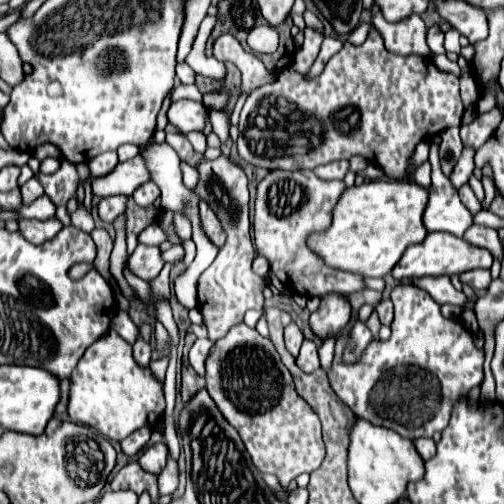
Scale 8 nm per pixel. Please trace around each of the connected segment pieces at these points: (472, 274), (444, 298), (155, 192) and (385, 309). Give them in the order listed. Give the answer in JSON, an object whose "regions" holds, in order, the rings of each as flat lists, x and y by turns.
{"regions":[[[469,270,469,272,459,274,459,280,461,284,469,284,475,290,485,290,491,284,489,270]],[[423,276,423,278,411,278,411,284,415,288,425,290,437,304,465,304,467,298,463,292,457,292,449,280,449,276]],[[155,182,143,184,141,188,137,188,137,190,133,192,133,198,135,198,137,206,141,206,141,208,149,208,149,206,153,206,153,204,159,200,159,196,161,196,161,190,157,188]],[[381,300,381,302,375,306,375,310,377,310,377,314,379,314,381,324,389,326,391,320,393,320,393,302,391,302,391,300]]]}

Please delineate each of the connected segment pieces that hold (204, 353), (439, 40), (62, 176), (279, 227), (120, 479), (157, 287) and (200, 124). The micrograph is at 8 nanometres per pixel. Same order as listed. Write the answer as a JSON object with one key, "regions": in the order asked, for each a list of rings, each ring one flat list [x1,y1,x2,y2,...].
{"regions":[[[199,338,199,340,193,344,191,352,189,352,189,362,191,362,191,366,195,368,195,372,197,372,199,376,205,376,205,360,207,360,207,356,209,356,213,344,215,344,215,342,209,340,209,338]],[[431,26,427,30,427,44,429,44,429,48,431,48,433,54,445,54,445,48,443,48,443,32,437,26]],[[63,160,61,168,55,174,51,174,51,176,37,174,37,178,39,178,39,182,45,188,45,194,57,206,57,214,55,216,61,220,63,226,69,226,71,224,71,214,67,212,67,202,75,196,77,186,81,182,75,164,71,164,69,160]],[[277,172,269,174,257,188,257,200,255,200,255,216,253,216,253,234,255,234,255,248,259,256,265,256,271,264,271,274,277,276,285,288,301,294,301,296,315,296,321,298,323,294,329,292,339,292,339,294,353,294,353,292,361,292,365,290,363,278,351,272,343,272,343,270,335,270,331,266,327,266,323,262,323,258,319,254,315,254,309,246,307,246,307,238,315,232,325,232,331,226,333,220,333,208,341,198,341,190,343,190,343,182,341,180,333,180,333,182,325,182,325,200,327,206,315,206,313,210,305,206,301,206,299,210,295,210,291,216,275,216,271,212,269,206,269,188,275,184,277,180]],[[129,462,115,474,115,478,111,480,111,490,133,490,137,494,147,490,151,494,153,502,159,498,157,478,153,474,145,472,137,462]],[[165,264,161,274,155,280,151,280,151,288,157,296,169,298,169,270,171,270,171,264]],[[179,100,171,104,167,112,169,122,183,134,203,130,207,122,207,108,203,102,193,102,193,100]]]}

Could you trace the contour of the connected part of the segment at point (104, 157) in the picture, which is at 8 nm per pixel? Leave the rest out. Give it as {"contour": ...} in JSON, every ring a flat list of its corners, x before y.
{"contour":[[99,154,93,160,89,160,89,170,93,178,101,178,107,176,109,172,113,172,113,168,117,166,115,154]]}

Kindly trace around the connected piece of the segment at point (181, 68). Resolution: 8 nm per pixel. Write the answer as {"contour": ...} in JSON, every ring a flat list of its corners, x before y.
{"contour":[[185,62,176,66,176,76,182,84,193,84,195,82,195,72]]}

